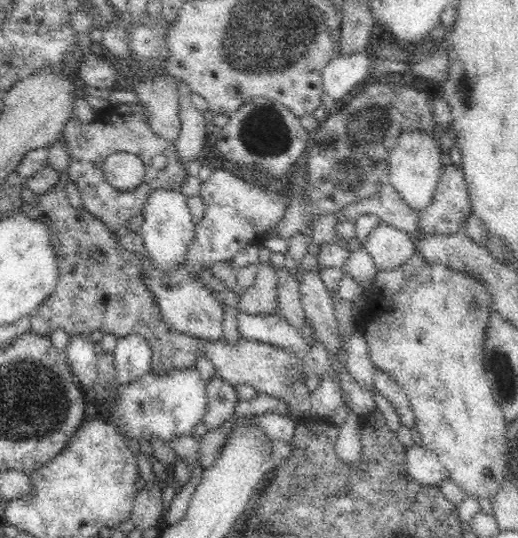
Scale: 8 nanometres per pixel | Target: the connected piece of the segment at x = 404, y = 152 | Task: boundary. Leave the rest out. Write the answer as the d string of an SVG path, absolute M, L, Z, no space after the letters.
M407 129L391 147L387 156L390 185L399 192L400 198L416 212L423 210L438 185L444 167L441 165L440 142L429 129Z

